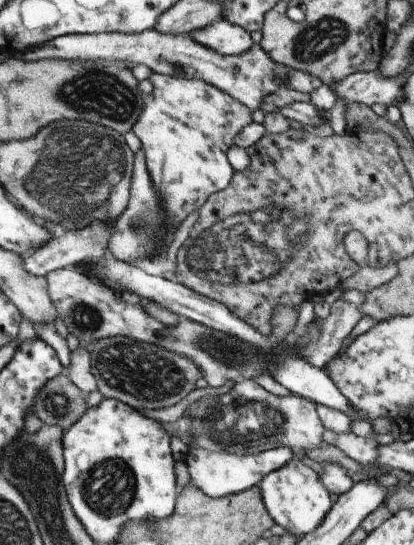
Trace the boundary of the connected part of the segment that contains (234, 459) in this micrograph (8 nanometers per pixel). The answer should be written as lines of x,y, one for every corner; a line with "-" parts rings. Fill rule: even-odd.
188,446
188,453
185,455
184,463
186,465
190,480
189,483
197,486
205,495
212,498
225,497
232,493
239,493
266,476
269,472
284,466
292,456
293,451
288,447
276,447
259,452
257,454
244,453
244,446
236,446
236,452
208,452
202,448

